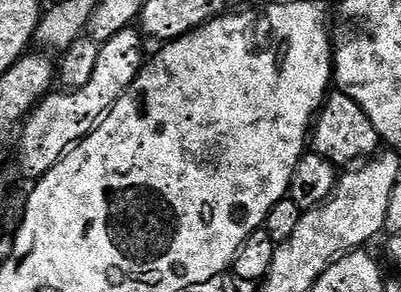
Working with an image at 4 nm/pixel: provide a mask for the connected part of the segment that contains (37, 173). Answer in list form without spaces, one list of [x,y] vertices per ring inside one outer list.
[[[135,26],[122,29],[122,33],[117,33],[114,37],[110,37],[110,41],[102,44],[98,53],[98,66],[94,68],[94,77],[90,77],[90,82],[85,87],[64,89],[59,92],[61,95],[49,93],[36,104],[36,108],[28,114],[27,119],[24,120],[18,131],[20,167],[29,175],[29,180],[35,181],[50,169],[54,169],[54,165],[58,165],[58,161],[64,158],[81,139],[85,139],[87,135],[92,134],[92,130],[104,120],[108,110],[124,96],[126,89],[130,89],[132,82],[140,75],[140,68],[146,62],[143,42],[145,43],[145,40]]]

